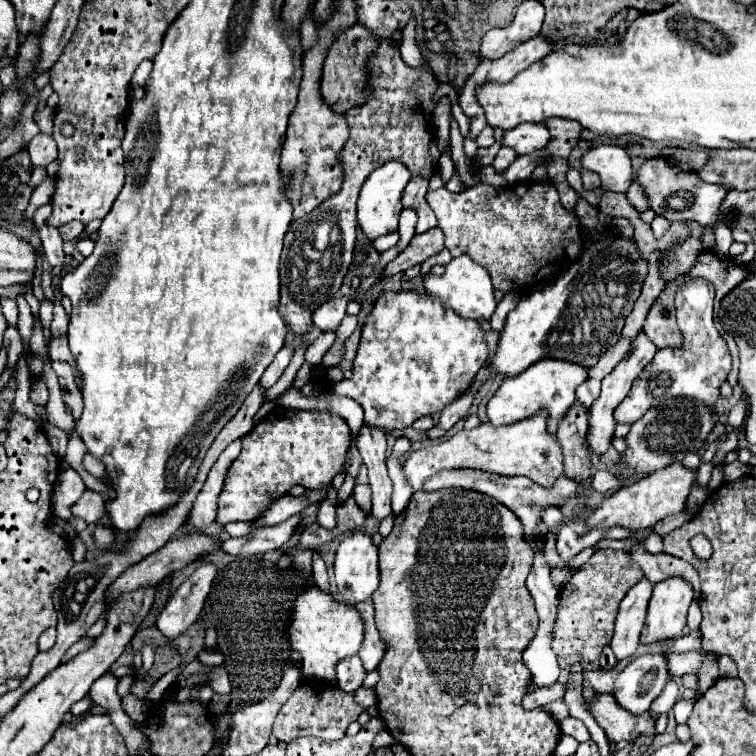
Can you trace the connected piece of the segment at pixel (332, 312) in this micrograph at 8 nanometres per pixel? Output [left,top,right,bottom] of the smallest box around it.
[313,298,347,332]

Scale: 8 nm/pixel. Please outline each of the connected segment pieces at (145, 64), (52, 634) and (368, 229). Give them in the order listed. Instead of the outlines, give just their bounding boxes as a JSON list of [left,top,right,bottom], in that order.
[[133,60,153,86],[37,630,57,652],[357,162,409,242]]

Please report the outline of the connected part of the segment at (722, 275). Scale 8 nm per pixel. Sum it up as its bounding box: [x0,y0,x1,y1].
[689,252,747,318]

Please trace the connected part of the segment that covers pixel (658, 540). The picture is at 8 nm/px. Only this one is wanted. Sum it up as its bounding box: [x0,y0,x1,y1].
[643,534,663,554]

